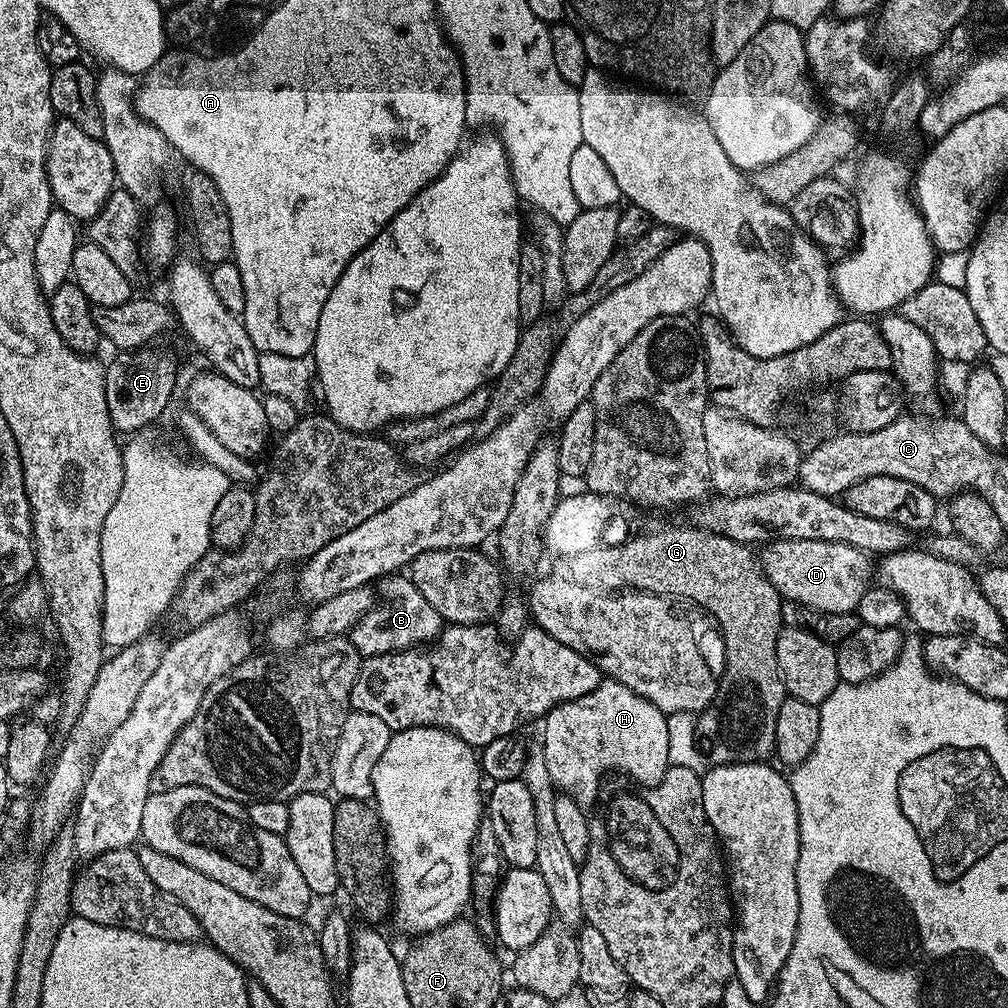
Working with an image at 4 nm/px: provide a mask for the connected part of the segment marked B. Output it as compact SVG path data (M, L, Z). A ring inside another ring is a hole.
M389 574L379 581L378 587L384 601L367 612L350 633L352 645L361 657L381 656L387 652L405 652L408 648L427 645L435 641L442 631L442 619L430 606L412 581L404 574Z

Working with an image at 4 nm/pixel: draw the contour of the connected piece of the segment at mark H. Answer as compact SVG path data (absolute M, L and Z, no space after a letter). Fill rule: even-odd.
M601 679L600 685L590 690L590 694L551 708L543 717L543 724L542 751L552 784L585 810L597 803L604 772L629 772L637 785L653 788L662 782L670 767L666 713L616 680Z

